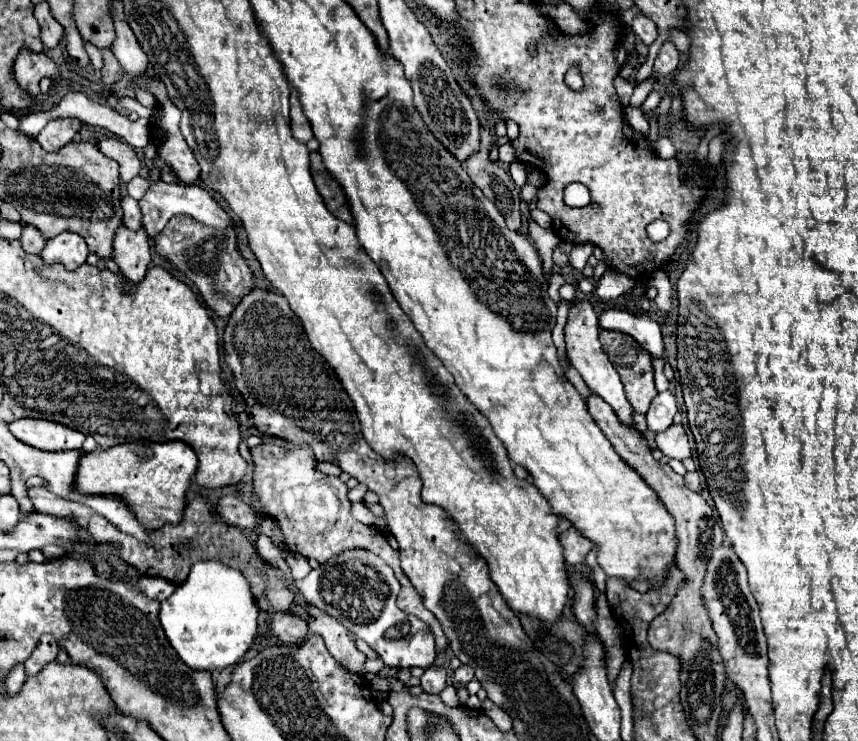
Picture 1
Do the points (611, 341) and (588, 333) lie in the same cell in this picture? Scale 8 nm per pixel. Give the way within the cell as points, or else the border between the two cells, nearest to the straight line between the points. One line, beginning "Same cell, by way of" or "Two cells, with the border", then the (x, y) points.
Two cells, with the border (601, 329), (599, 341), (602, 343), (602, 348), (612, 361), (614, 368), (618, 371), (624, 385), (626, 398), (632, 405), (635, 413)

